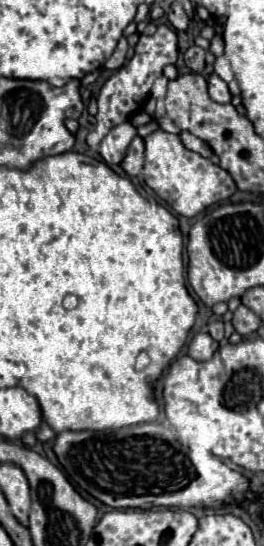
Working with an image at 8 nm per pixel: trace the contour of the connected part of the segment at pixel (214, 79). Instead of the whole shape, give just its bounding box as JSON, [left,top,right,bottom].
[209,74,231,104]

